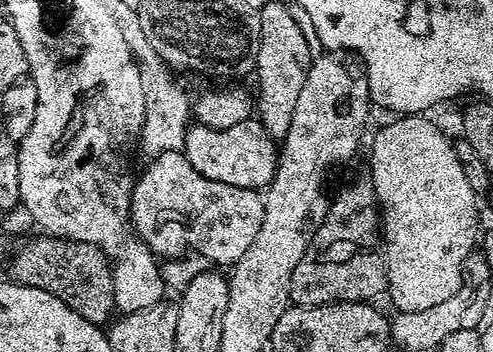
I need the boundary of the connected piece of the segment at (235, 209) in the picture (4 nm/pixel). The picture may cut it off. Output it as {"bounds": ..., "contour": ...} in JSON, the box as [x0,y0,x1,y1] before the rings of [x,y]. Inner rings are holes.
{"bounds":[129,151,263,267],"contour":[[[182,151],[156,152],[151,159],[144,167],[143,174],[131,185],[129,225],[131,229],[135,228],[134,236],[159,259],[179,257],[188,245],[207,261],[216,261],[224,267],[234,265],[241,255],[245,255],[245,251],[249,251],[253,239],[257,239],[257,231],[261,231],[263,197],[254,189],[205,179],[205,175],[201,175],[201,171],[189,163],[187,154]]]}

